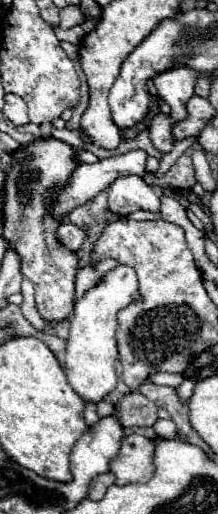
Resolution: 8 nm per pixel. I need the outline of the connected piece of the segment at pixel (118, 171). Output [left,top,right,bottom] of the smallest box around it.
[47,149,147,219]

